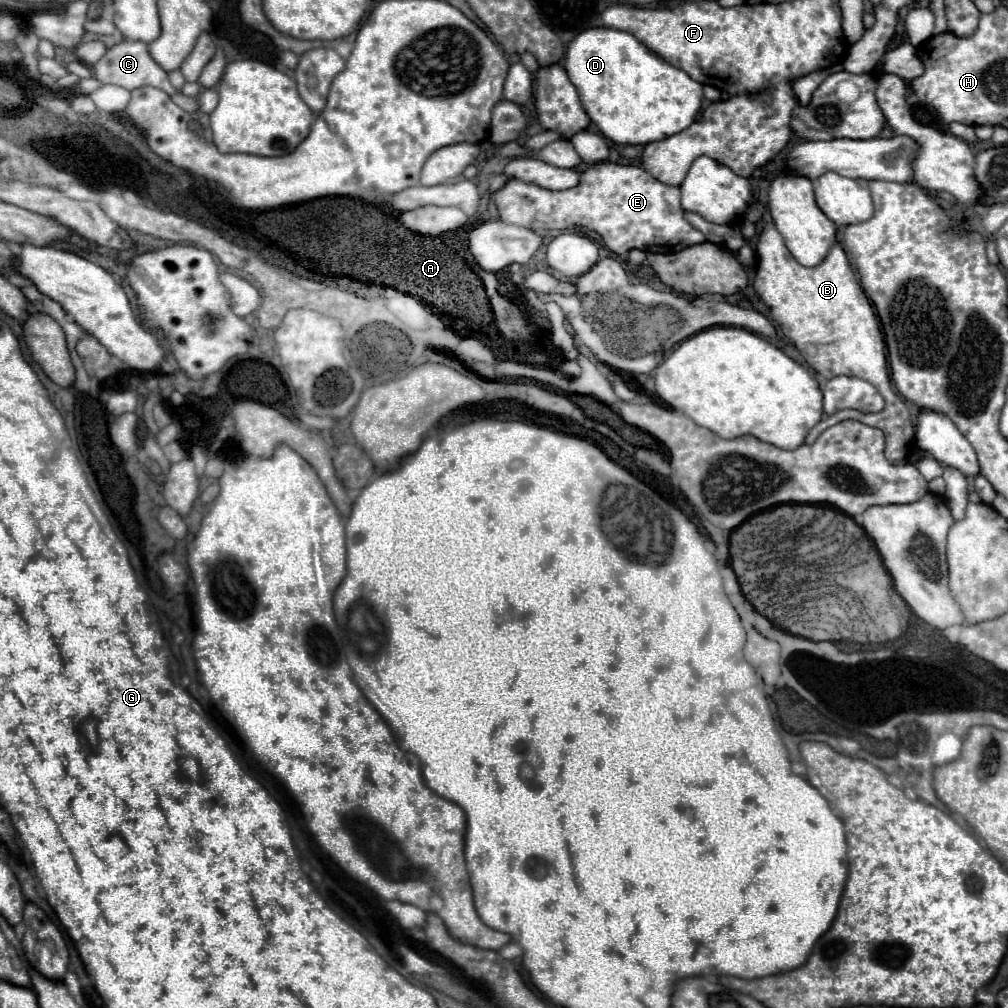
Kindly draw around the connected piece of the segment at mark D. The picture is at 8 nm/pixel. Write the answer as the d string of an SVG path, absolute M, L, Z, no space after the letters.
M588 28L580 32L566 50L564 70L568 72L570 82L576 86L582 108L590 116L590 120L598 126L598 130L616 144L650 144L674 136L686 130L700 106L702 106L702 84L692 80L680 68L674 68L658 54L650 52L642 42L638 42L632 34L612 28Z

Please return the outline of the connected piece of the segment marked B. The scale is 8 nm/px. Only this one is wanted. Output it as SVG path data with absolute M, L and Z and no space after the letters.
M766 224L764 232L758 238L756 254L758 254L758 264L752 282L754 290L758 298L770 308L770 316L780 326L782 334L794 344L794 348L804 356L804 360L828 380L834 376L856 376L874 384L886 402L886 408L874 414L864 414L858 410L834 412L832 416L820 420L810 430L810 434L806 436L806 444L814 444L814 440L826 428L852 418L882 428L886 434L886 460L892 464L904 462L914 448L912 414L906 402L892 388L886 370L886 346L884 346L880 322L874 314L870 300L862 292L862 286L856 280L856 274L852 272L840 244L836 244L830 250L830 254L822 264L814 268L806 268L790 256L774 224Z

